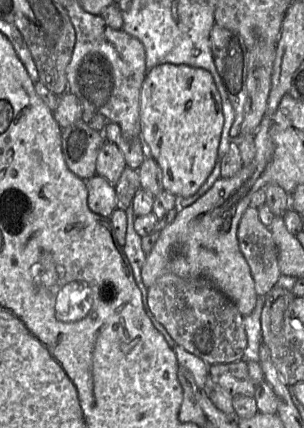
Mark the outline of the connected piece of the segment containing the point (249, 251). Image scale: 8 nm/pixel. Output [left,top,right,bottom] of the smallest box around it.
[237,206,281,296]

